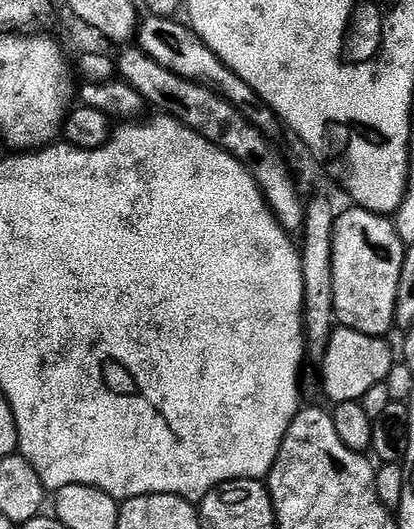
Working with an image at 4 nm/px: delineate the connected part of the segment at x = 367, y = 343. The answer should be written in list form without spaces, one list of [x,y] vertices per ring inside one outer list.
[[[335,328],[330,342],[326,348],[326,354],[320,359],[322,365],[322,389],[326,397],[334,405],[343,405],[349,401],[361,402],[372,387],[383,384],[386,376],[396,364],[396,353],[386,346],[387,342],[380,337],[369,337],[360,331]]]

